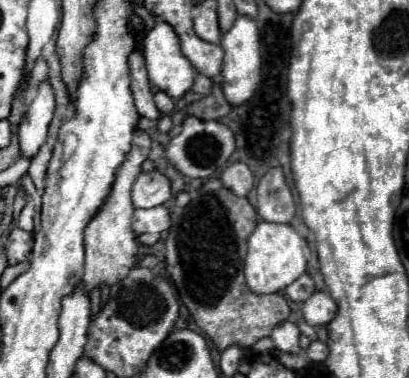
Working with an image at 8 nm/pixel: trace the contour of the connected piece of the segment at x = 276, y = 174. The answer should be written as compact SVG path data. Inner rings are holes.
M281 168L267 170L257 184L257 212L267 222L291 222L295 214L295 202Z

